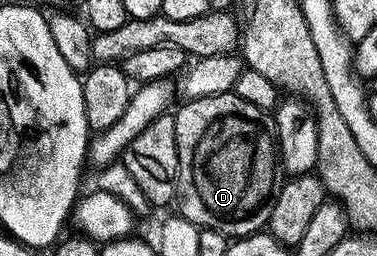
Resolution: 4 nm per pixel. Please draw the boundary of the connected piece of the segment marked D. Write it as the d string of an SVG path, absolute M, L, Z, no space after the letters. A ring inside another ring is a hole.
M235 94L212 96L211 98L203 98L202 100L190 100L182 103L182 105L182 108L176 109L175 112L177 117L177 149L179 150L176 203L178 205L181 204L180 215L193 223L197 229L207 232L218 232L230 238L244 238L264 233L269 227L271 201L274 199L275 193L279 188L279 181L277 182L277 172L279 173L278 141L271 131L270 121L268 124L265 121L268 119L266 119L260 110L255 106L251 106L251 102L247 102Z

